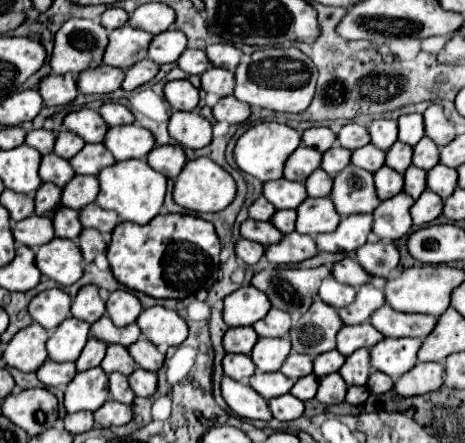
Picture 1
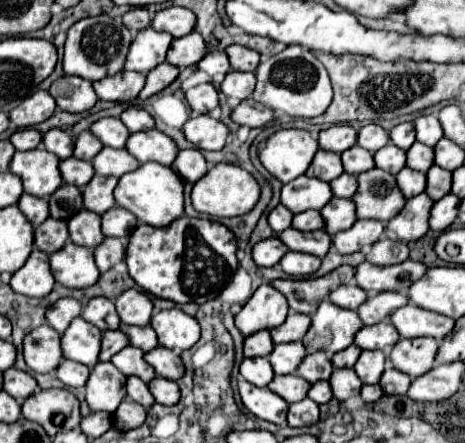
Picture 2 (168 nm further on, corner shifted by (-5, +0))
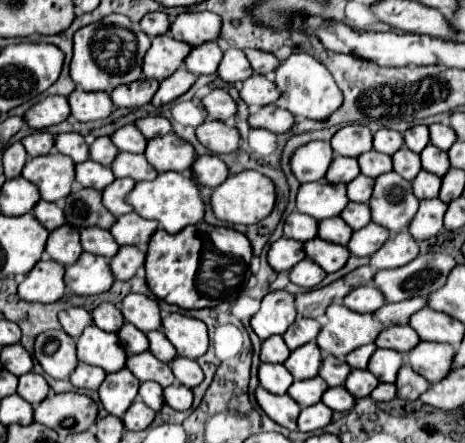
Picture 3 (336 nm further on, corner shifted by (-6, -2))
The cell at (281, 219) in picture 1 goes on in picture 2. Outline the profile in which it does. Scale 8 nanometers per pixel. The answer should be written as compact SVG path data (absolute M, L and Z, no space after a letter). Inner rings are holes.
M305 210L301 214L295 214L291 226L295 230L319 230L319 228L323 228L321 214L317 210Z

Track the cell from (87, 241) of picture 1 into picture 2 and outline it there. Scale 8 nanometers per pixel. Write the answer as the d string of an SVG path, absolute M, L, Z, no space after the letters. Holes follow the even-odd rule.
M105 238L99 246L93 248L95 264L101 272L109 270L113 264L121 262L125 256L125 244L119 238Z

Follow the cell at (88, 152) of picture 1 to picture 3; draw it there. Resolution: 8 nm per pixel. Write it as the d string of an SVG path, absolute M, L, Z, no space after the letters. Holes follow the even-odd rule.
M120 152L118 160L112 164L112 172L116 178L132 178L136 182L142 180L154 180L158 172L150 166L144 154L132 154L132 152Z

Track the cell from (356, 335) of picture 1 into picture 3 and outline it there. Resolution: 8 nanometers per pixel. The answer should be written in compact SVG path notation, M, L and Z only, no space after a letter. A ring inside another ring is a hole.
M390 326L384 328L376 340L378 348L392 348L396 352L410 352L420 342L420 336L412 326Z

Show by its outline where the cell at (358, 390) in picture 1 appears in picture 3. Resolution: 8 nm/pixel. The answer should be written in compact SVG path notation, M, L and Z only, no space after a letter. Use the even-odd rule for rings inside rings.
M380 382L378 388L374 388L374 392L370 394L376 402L390 402L396 398L396 384L386 384L386 382Z

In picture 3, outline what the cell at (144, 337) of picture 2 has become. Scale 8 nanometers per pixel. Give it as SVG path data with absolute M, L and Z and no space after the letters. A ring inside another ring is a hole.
M162 330L150 332L150 334L148 334L148 340L150 340L150 352L152 352L158 360L170 364L170 362L178 356L176 350L174 350L174 346L170 344L170 340L164 336Z

